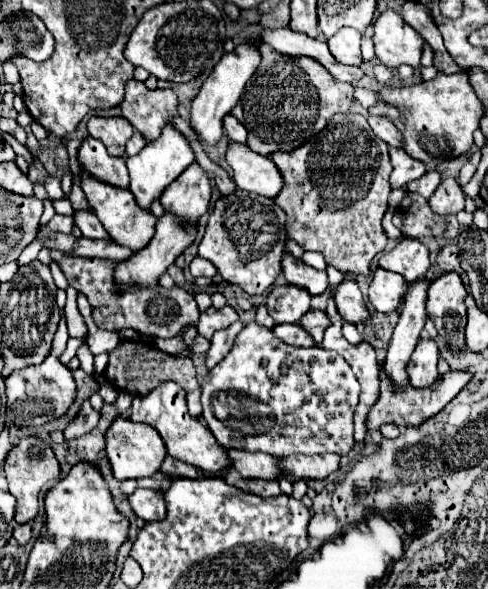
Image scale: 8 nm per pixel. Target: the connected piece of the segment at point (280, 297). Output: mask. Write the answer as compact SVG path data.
M275 286L267 296L267 312L275 324L297 322L311 308L311 296L303 288Z

